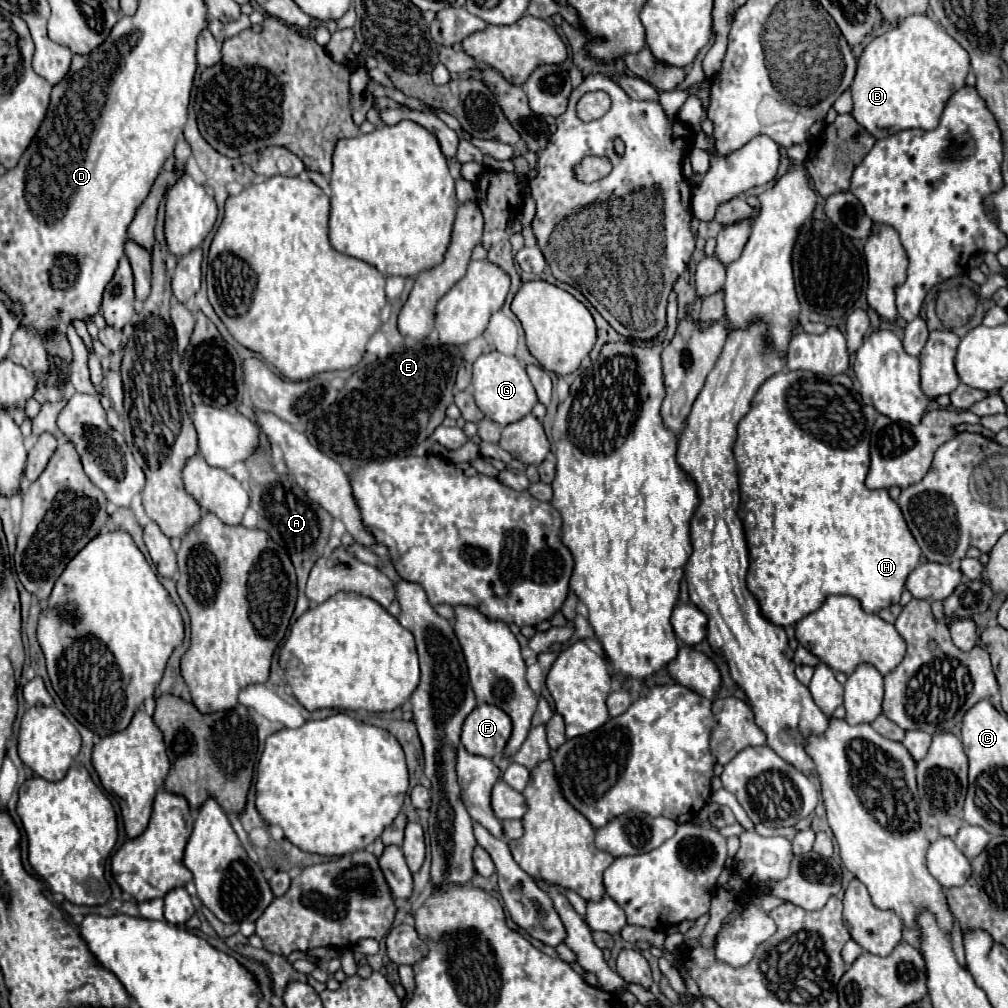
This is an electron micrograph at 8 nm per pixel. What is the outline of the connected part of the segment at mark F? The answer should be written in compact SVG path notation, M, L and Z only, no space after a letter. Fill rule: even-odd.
M479 704L463 724L461 744L471 754L493 758L503 754L511 732L511 718L501 708L491 704Z

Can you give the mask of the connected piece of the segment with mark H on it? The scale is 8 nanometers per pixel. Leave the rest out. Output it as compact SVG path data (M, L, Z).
M779 372L763 382L763 386L757 390L751 402L751 410L741 418L737 426L737 440L733 444L733 456L737 462L739 488L741 488L739 518L745 528L749 558L751 558L749 572L747 572L747 588L757 598L761 614L777 626L785 628L785 626L797 624L803 616L819 610L829 594L843 594L843 596L857 598L861 602L861 608L867 614L877 614L879 610L899 602L909 572L919 564L921 550L915 538L911 536L899 506L889 498L887 490L869 490L865 486L865 476L869 470L869 434L875 422L875 416L877 416L875 408L861 402L859 392L855 390L853 380L847 374L819 376L811 372Z

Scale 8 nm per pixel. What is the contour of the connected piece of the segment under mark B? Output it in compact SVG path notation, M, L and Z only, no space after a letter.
M911 16L897 28L877 36L861 54L851 84L851 116L875 138L887 138L899 130L933 130L949 96L965 86L969 72L967 52L931 18Z

